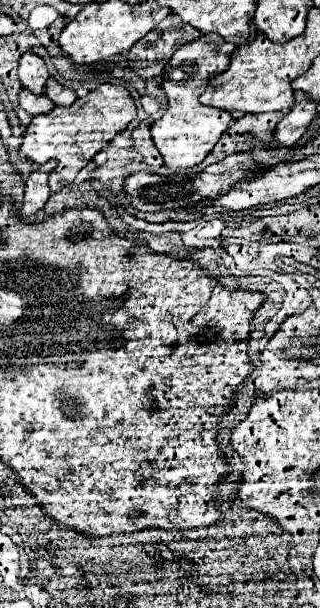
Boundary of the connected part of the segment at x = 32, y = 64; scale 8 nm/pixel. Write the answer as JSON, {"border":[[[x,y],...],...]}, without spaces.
{"border":[[[24,52],[20,58],[18,76],[20,76],[20,82],[24,88],[28,88],[32,94],[40,96],[40,94],[44,94],[44,84],[50,74],[40,56],[36,56],[32,52]]]}

